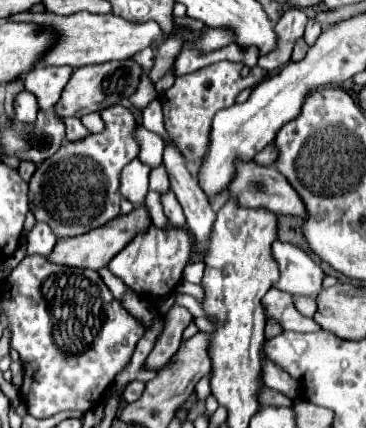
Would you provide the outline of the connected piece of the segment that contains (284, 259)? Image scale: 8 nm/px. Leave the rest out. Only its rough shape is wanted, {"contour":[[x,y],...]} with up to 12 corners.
{"contour":[[276,240],[278,290],[318,296],[322,268],[298,246]]}

